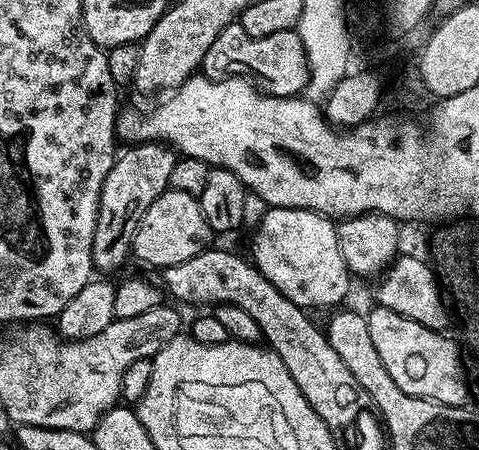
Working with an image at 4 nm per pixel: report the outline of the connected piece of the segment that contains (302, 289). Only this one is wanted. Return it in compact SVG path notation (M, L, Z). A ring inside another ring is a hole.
M267 208L256 228L253 230L254 242L250 245L249 260L257 267L264 279L276 287L276 291L283 293L292 303L307 311L314 309L333 310L341 306L342 301L350 293L350 281L352 274L344 255L340 255L340 243L338 242L339 226L331 218L313 213L307 209L275 209Z

